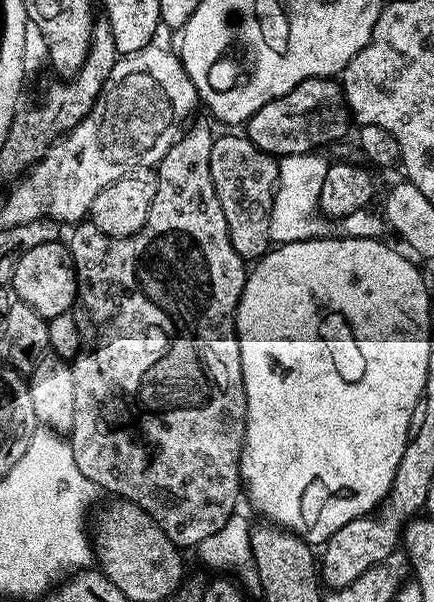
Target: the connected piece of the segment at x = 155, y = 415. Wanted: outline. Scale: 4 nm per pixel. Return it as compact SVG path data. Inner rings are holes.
M190 126L177 138L175 145L171 145L171 149L167 149L167 153L157 164L154 200L151 201L146 223L135 234L125 238L113 238L103 234L94 223L82 221L70 230L73 232L70 233L69 239L67 235L67 246L73 258L73 268L77 274L77 301L72 314L78 325L79 337L81 338L81 347L78 349L77 355L71 360L73 376L75 377L75 425L67 435L69 448L73 450L75 457L75 465L79 465L79 473L83 473L83 477L87 477L87 481L94 483L102 492L110 491L110 496L125 499L144 509L151 517L151 521L155 521L155 525L159 525L159 529L163 529L163 533L167 533L167 537L171 537L171 541L179 549L186 549L185 547L193 549L196 548L197 544L207 541L211 537L211 533L219 533L219 529L223 529L223 525L227 525L227 521L238 510L237 498L240 500L243 495L241 450L245 444L245 426L247 425L247 393L243 389L243 365L239 357L239 337L237 336L237 306L239 305L239 297L245 288L247 263L246 260L239 257L239 253L235 253L235 245L231 245L231 237L227 233L227 217L223 217L223 205L219 205L219 197L215 193L215 185L211 181L211 145L215 138L214 132L209 132L205 127L192 127Z

